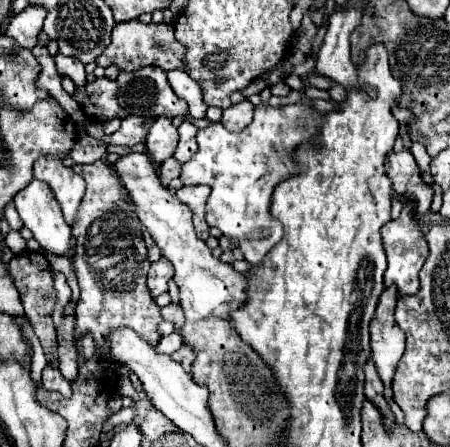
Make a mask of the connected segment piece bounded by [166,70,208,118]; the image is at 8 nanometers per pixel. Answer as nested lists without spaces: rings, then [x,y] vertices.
[[[168,70],[166,76],[168,76],[168,82],[170,82],[172,90],[174,90],[182,100],[188,102],[188,108],[190,108],[188,112],[190,112],[190,116],[194,116],[194,118],[204,118],[208,106],[206,106],[204,100],[202,100],[202,90],[200,90],[200,86],[198,86],[184,70]]]

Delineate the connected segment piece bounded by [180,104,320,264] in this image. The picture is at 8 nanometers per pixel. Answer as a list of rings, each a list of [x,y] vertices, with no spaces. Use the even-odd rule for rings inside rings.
[[[290,104],[282,108],[256,106],[254,120],[242,132],[226,132],[220,122],[212,122],[198,130],[198,152],[182,166],[180,180],[184,186],[208,184],[212,188],[206,204],[206,222],[232,238],[250,264],[262,262],[270,246],[282,238],[280,222],[270,218],[270,196],[278,182],[290,178],[298,170],[290,154],[298,144],[316,138],[318,120],[320,114],[306,104]],[[256,230],[268,230],[270,236],[252,240],[250,234]]]

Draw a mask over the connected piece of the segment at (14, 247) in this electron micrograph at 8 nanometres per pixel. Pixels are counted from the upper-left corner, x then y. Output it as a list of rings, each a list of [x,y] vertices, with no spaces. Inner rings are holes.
[[[10,231],[5,238],[5,243],[15,255],[26,250],[26,240],[23,239],[19,231]]]

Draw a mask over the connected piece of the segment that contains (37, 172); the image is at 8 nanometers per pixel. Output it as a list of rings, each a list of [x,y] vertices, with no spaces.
[[[40,156],[34,162],[34,178],[44,180],[52,188],[52,192],[64,212],[66,222],[70,226],[74,226],[78,220],[78,208],[80,208],[84,188],[86,188],[84,178],[78,176],[72,168],[64,166],[60,160],[46,158],[46,156]]]

